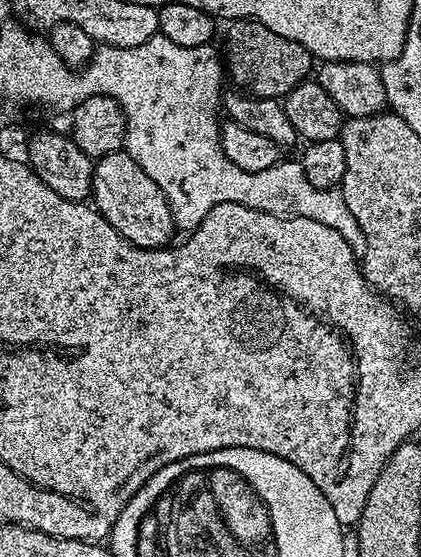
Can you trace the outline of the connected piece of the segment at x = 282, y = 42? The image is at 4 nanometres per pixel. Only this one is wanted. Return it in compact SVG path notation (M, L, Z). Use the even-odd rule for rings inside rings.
M234 20L227 28L222 60L227 75L229 72L236 82L235 87L247 95L280 100L313 75L314 57L306 50L306 46L290 38L282 38L282 34L274 34L274 30L262 26L262 22L257 20Z

